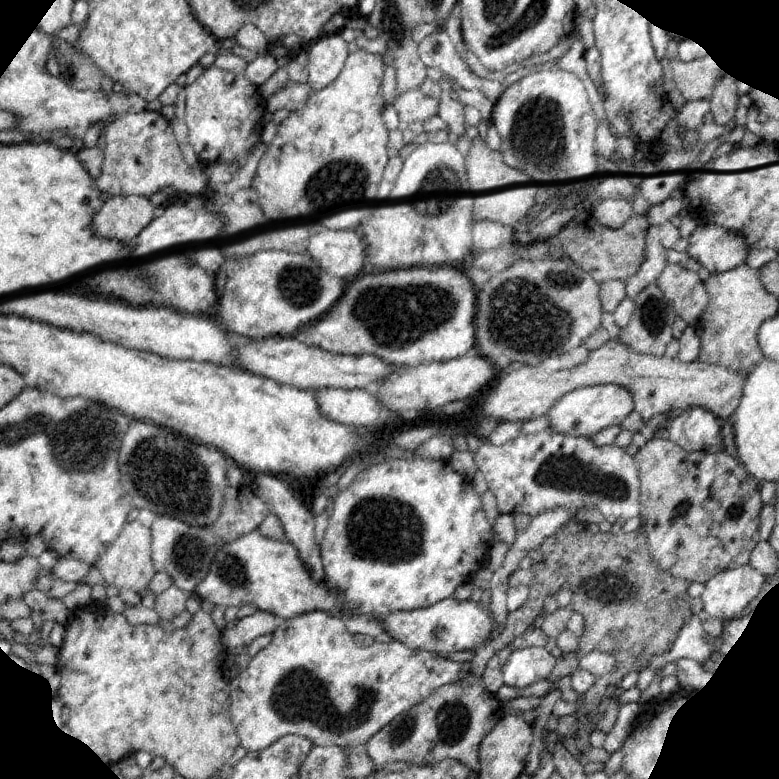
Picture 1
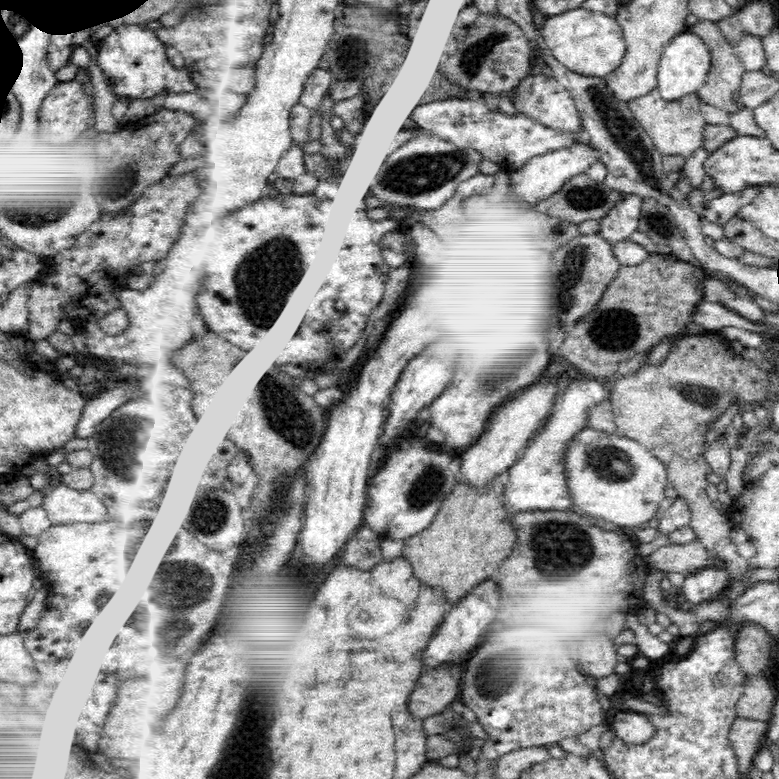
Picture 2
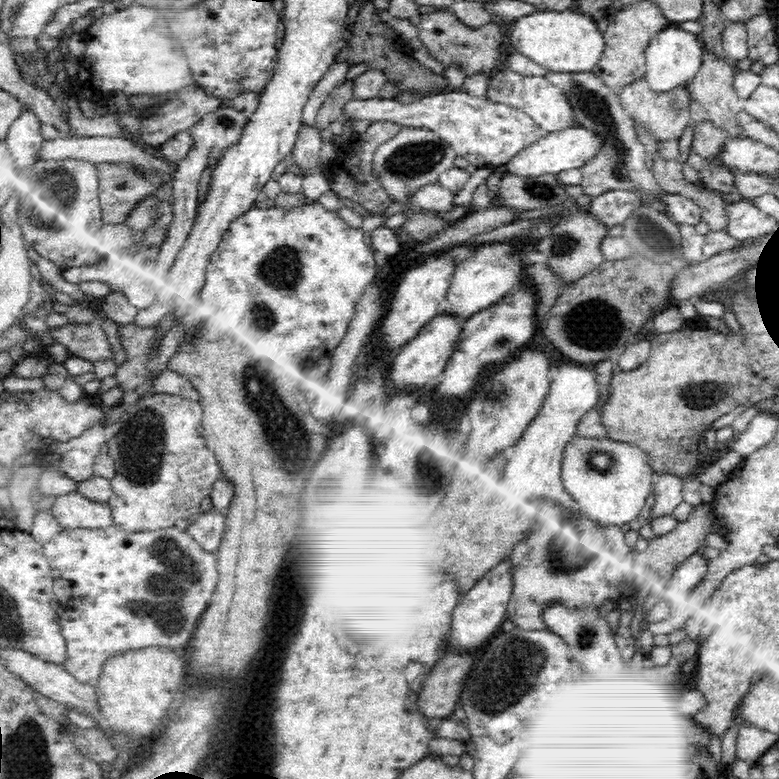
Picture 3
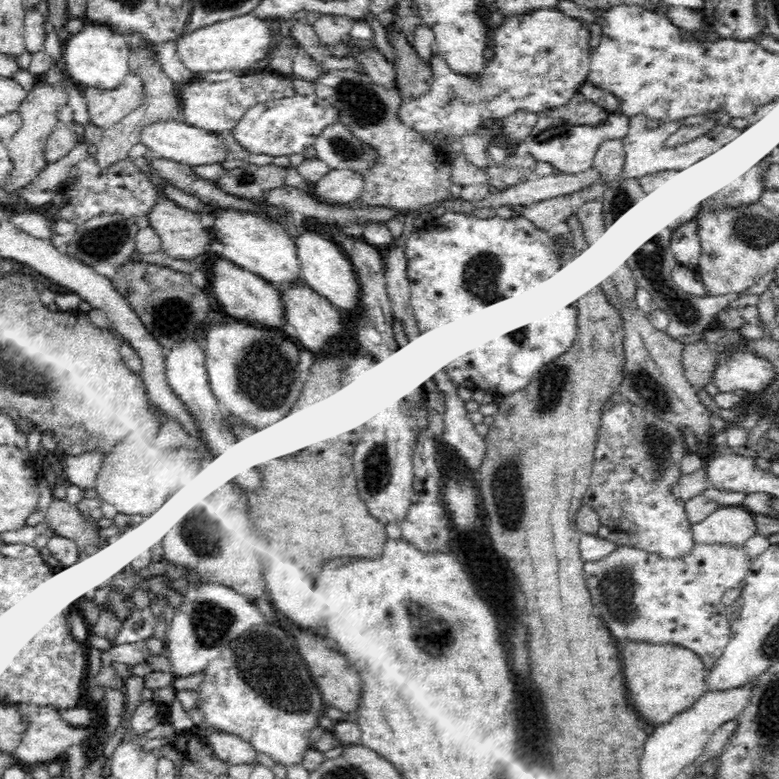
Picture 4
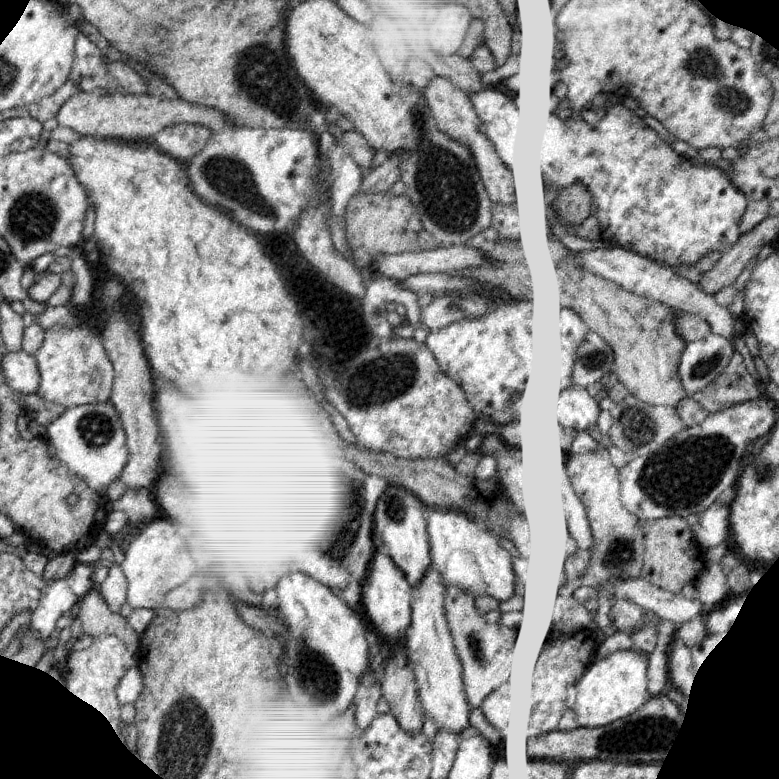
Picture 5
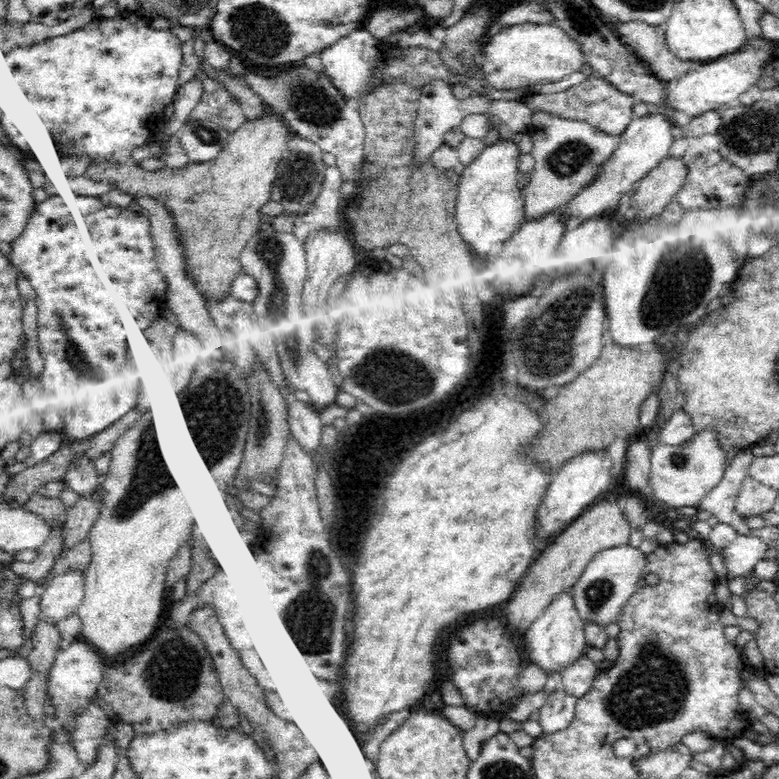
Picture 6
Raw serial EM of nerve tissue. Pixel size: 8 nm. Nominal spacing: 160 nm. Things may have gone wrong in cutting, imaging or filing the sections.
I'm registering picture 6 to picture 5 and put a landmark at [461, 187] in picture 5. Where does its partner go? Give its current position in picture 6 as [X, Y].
[192, 419]

